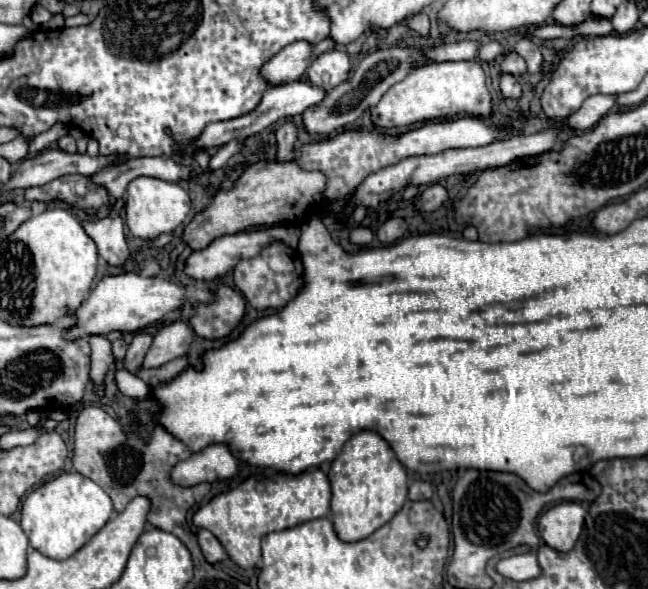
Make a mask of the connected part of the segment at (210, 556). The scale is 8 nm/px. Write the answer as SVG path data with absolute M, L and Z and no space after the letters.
M200 530L198 532L198 542L200 542L200 548L202 548L204 558L210 564L216 564L216 562L222 562L224 558L228 558L224 546L220 544L220 540L210 530Z

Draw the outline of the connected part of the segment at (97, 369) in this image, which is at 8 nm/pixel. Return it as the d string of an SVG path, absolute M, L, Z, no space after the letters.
M90 336L88 338L90 346L92 346L92 370L90 370L90 378L96 384L96 392L104 394L102 388L102 380L108 372L108 366L114 362L112 350L110 350L110 342L104 336Z

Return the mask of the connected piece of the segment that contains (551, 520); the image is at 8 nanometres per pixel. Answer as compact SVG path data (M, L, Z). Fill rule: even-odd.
M560 502L546 510L538 522L538 532L544 542L560 552L574 548L582 526L586 510L576 502Z

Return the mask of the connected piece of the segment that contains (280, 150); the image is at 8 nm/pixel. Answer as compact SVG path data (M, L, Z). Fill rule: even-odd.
M286 122L276 130L276 158L274 158L276 162L290 162L292 160L296 134L298 134L298 126L294 126L292 122Z

